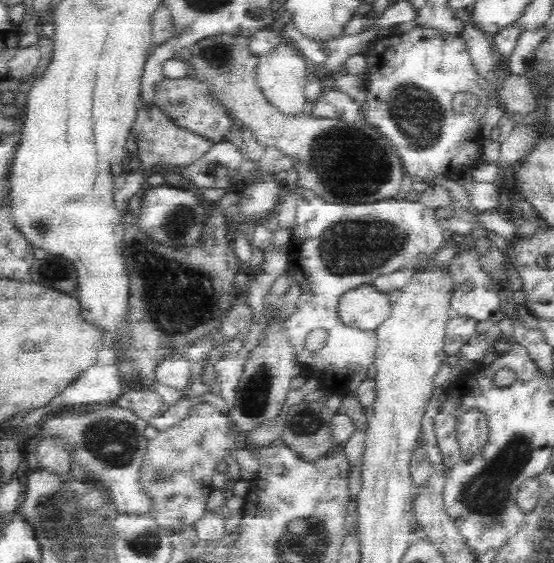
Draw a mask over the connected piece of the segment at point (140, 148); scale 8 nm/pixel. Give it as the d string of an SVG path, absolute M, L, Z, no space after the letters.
M140 104L138 115L132 126L131 133L137 141L137 151L134 154L140 158L142 171L148 171L156 163L177 165L177 167L190 165L200 159L213 145L212 142L192 133L186 128L177 126L166 115L154 107L145 107Z

